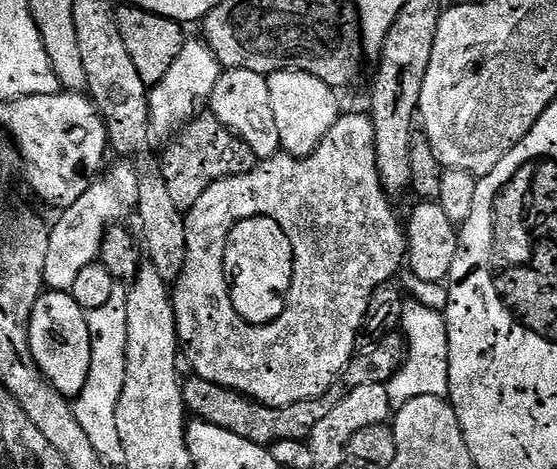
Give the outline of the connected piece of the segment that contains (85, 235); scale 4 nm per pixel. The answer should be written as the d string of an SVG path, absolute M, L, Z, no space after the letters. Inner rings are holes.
M116 162L108 177L97 179L74 202L74 206L63 209L50 228L50 247L46 253L46 274L44 283L54 292L71 292L74 282L83 267L100 260L100 247L104 241L104 230L111 224L123 221L124 208L135 209L138 182L137 169L132 169L128 162Z

